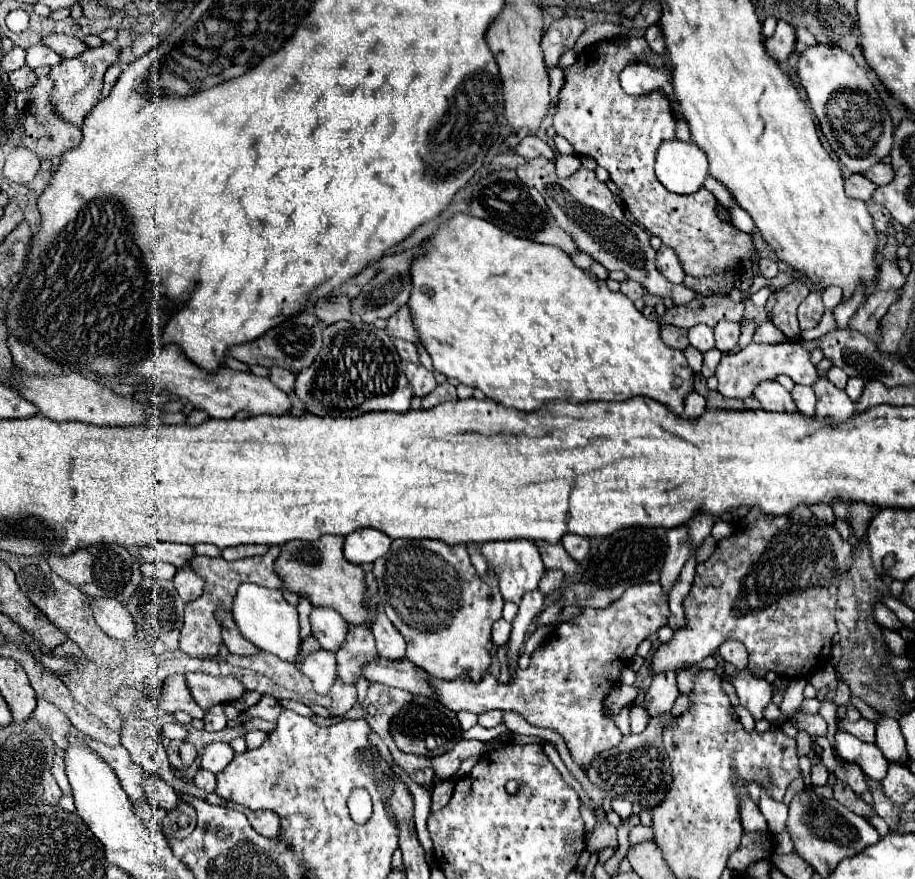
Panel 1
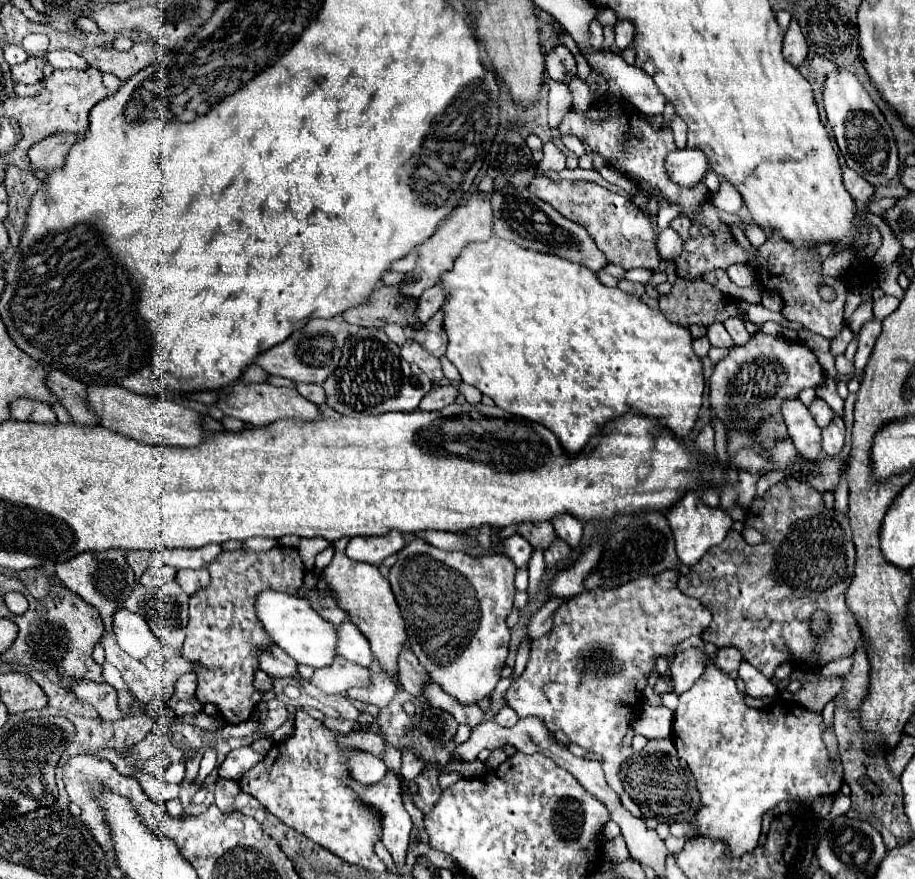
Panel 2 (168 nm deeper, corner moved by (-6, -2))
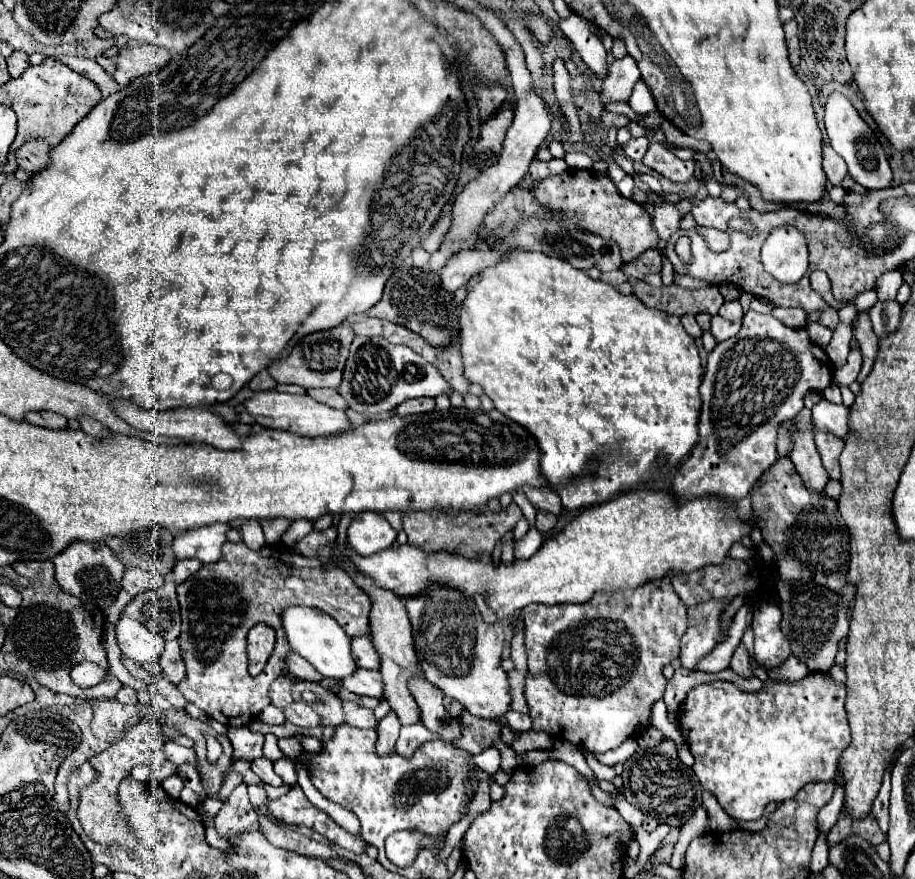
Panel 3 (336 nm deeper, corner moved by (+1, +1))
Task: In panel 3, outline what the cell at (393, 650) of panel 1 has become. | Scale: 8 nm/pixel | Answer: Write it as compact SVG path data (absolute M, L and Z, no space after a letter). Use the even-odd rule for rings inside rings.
M412 675L408 679L408 687L420 707L422 723L430 731L436 731L442 741L456 739L460 733L460 727L458 727L458 721L450 719L450 715L442 705L444 693L438 687L430 685L430 681L426 681L422 675Z

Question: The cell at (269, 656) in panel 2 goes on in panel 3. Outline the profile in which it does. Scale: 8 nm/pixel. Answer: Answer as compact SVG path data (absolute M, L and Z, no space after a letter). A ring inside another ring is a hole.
M296 653L286 655L286 667L298 679L304 679L304 681L322 681L322 675L304 657L300 657Z

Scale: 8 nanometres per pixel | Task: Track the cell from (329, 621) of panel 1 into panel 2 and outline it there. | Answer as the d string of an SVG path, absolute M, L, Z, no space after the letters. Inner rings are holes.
M345 622L337 628L337 636L339 636L339 656L359 666L369 666L373 662L369 642L357 626L353 626L351 622Z

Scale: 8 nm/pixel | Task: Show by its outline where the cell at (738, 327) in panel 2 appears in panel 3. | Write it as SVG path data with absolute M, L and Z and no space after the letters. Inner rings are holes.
M728 301L728 303L724 303L720 307L720 313L718 315L722 315L724 319L734 321L734 319L742 319L744 317L744 311L742 311L742 307L740 307L738 301Z

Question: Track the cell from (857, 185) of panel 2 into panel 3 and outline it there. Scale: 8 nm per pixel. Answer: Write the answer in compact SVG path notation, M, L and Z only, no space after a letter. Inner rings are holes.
M830 145L824 147L822 167L824 167L824 173L832 185L842 185L842 181L848 177L848 169L846 169L844 159Z

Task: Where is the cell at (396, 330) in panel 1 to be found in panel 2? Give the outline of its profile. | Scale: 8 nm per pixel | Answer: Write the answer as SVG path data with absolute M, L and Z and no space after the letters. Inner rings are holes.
M441 284L431 286L429 290L423 292L423 296L419 298L419 308L417 308L417 318L421 322L427 322L443 304L447 302L447 294L443 290Z

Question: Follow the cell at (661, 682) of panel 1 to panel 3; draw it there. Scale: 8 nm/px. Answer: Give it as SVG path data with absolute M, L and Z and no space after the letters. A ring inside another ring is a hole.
M708 601L700 603L696 607L690 607L690 623L688 631L682 637L680 647L680 665L696 671L702 657L710 653L710 649L720 639L720 613L726 607L726 603L720 601Z

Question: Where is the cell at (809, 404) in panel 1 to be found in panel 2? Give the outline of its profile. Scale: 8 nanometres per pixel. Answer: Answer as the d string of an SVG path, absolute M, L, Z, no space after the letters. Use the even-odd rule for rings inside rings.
M815 400L815 402L811 404L809 412L813 414L815 422L817 422L821 428L829 426L829 424L833 422L833 416L835 416L835 412L829 408L829 404L827 404L825 400Z

